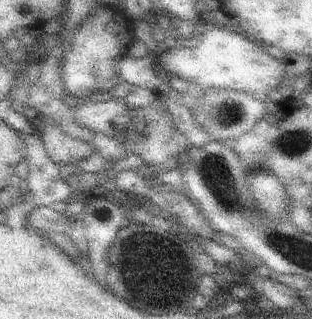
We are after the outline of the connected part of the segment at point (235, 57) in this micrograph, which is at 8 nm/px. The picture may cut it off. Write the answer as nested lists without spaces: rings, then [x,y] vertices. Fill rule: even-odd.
[[[203,19],[200,22],[202,26],[200,33],[195,37],[191,43],[185,43],[178,41],[177,46],[165,48],[161,52],[159,48],[158,54],[158,66],[169,75],[169,77],[177,76],[181,80],[187,81],[187,84],[194,83],[201,86],[205,90],[221,91],[221,90],[235,90],[245,93],[250,93],[253,96],[262,97],[262,95],[269,94],[273,90],[280,90],[281,82],[284,78],[284,65],[282,60],[277,60],[271,54],[249,36],[245,36],[233,27],[220,27],[215,24],[211,24]]]

